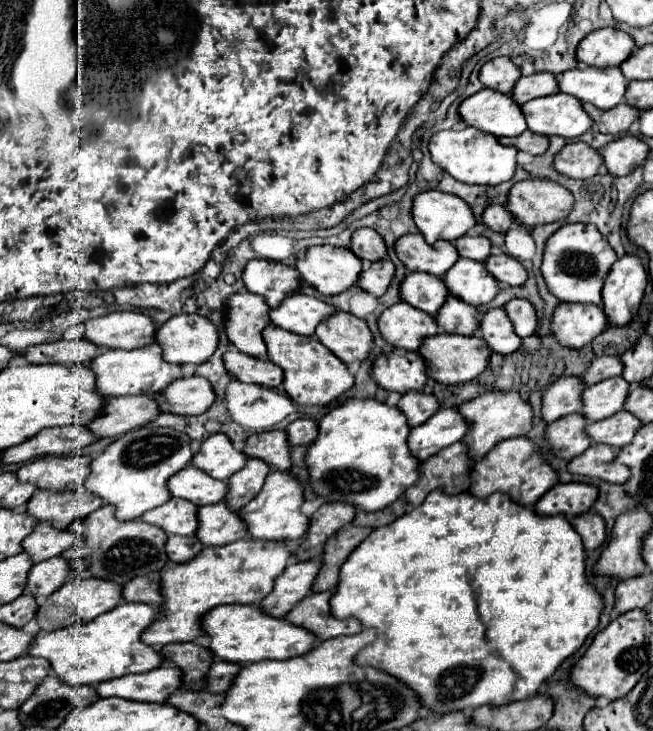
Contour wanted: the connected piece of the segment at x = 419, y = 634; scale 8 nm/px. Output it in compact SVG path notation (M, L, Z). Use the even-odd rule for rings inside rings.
M437 488L425 498L421 506L403 514L389 526L375 528L369 534L369 538L365 538L353 550L353 556L349 556L349 560L345 560L345 564L341 566L341 586L337 586L333 594L331 612L337 618L355 616L363 626L379 630L377 640L357 654L357 662L361 666L381 668L385 672L391 672L391 676L405 680L421 696L421 702L425 704L425 708L431 708L443 714L443 712L453 712L453 710L475 710L483 704L503 706L503 704L525 700L537 694L539 686L545 680L549 680L553 672L561 666L561 662L569 658L571 654L575 654L585 644L587 636L599 626L599 616L603 612L603 598L595 590L595 586L587 580L585 548L581 544L581 536L573 532L573 526L563 514L541 516L533 508L513 504L513 500L501 492L495 492L483 500L469 492L445 494L443 490Z

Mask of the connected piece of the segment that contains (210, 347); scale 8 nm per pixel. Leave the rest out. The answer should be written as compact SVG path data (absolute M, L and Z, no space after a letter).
M179 314L169 318L157 332L163 360L169 364L201 364L217 348L217 328L203 316Z

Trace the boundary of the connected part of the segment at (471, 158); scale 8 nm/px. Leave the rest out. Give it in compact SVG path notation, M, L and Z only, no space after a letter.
M471 126L463 130L441 130L433 134L429 140L429 152L439 168L465 184L501 184L511 180L515 174L517 150L513 146L501 146L495 136Z

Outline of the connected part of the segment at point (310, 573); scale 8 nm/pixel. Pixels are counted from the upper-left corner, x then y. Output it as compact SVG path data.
M319 560L289 564L285 572L275 580L273 592L259 604L271 616L285 616L305 596L313 592L313 582L321 570Z

